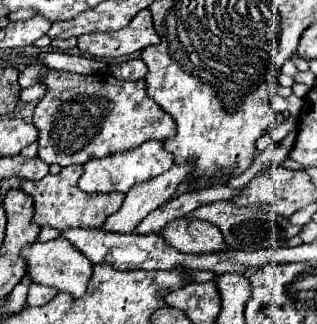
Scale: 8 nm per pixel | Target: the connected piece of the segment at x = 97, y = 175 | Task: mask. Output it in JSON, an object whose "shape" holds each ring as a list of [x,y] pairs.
{"shape":[[[148,141],[142,143],[140,147],[134,147],[132,151],[116,153],[104,159],[92,159],[84,165],[84,175],[80,179],[80,189],[86,193],[128,193],[130,187],[134,187],[140,181],[154,179],[168,171],[174,165],[174,155],[164,149],[162,141]]]}

